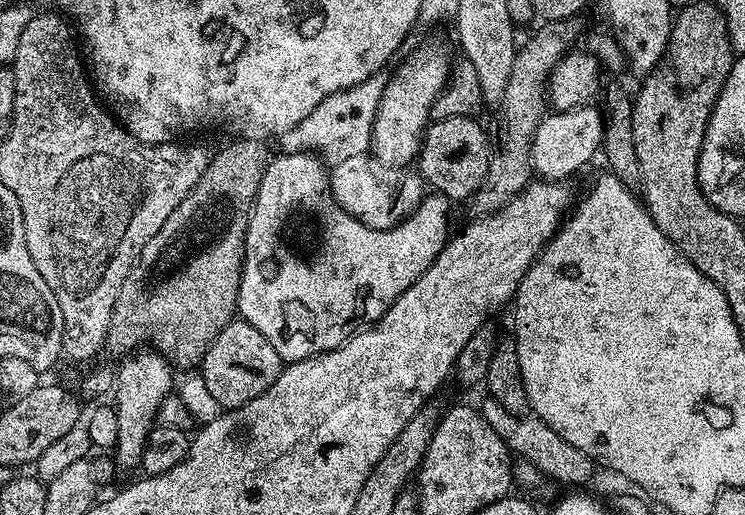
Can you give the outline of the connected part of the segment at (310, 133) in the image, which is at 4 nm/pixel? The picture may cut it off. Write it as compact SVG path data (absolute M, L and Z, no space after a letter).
M377 74L364 80L355 88L345 92L330 94L298 126L294 126L285 136L279 137L278 144L284 152L310 152L319 154L329 165L336 165L346 158L365 155L372 147L372 127L378 114L378 106L382 102L385 77Z

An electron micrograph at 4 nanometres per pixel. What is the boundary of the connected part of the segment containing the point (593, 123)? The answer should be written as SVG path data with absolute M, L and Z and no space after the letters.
M584 105L572 111L550 112L541 120L535 131L531 148L533 171L550 182L560 182L578 171L599 153L604 140L605 117L599 107Z

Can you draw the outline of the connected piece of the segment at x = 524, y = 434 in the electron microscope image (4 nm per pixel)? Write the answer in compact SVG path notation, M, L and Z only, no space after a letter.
M484 398L484 401L478 404L478 410L482 418L490 422L490 430L494 430L494 434L498 434L502 442L506 442L509 453L517 457L520 455L519 459L532 464L541 477L548 479L549 476L560 484L572 484L568 486L584 486L584 483L591 478L592 468L594 469L593 460L586 454L582 454L578 446L566 442L562 434L554 434L554 430L550 430L550 426L546 426L546 422L542 422L534 414L523 416L510 414L510 410L502 406L502 402L491 398Z

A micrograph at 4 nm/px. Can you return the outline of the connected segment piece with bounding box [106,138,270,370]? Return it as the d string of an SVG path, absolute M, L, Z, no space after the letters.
M236 138L231 142L233 144L226 145L217 156L213 155L211 159L209 159L206 170L199 176L199 180L195 183L195 186L191 188L190 194L171 211L169 218L166 218L166 222L162 224L157 234L154 234L154 237L146 242L146 246L143 247L142 254L136 261L132 272L123 280L123 284L119 288L119 294L117 294L113 304L114 311L111 318L111 328L109 328L106 337L107 343L109 345L112 343L116 351L124 352L120 354L135 351L140 346L138 345L140 342L150 337L153 342L151 345L157 351L160 351L162 356L171 361L177 369L188 368L184 370L192 370L204 359L206 350L212 345L216 335L218 335L227 324L232 323L234 317L237 315L236 299L238 298L238 286L240 285L240 265L244 262L245 238L248 234L251 207L255 203L264 168L270 159L270 151L268 152L269 145L261 140L241 140Z

